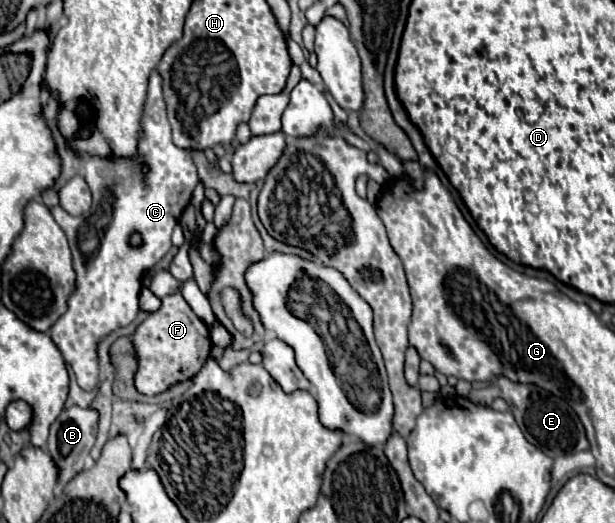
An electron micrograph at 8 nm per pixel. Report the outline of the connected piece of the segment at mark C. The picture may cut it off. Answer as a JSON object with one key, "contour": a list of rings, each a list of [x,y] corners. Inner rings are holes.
{"contour":[[[151,71],[149,77],[137,157],[89,155],[85,159],[85,179],[93,193],[89,213],[73,217],[61,207],[51,209],[73,251],[77,289],[67,303],[67,313],[51,327],[49,335],[63,359],[73,367],[77,383],[91,391],[95,389],[99,375],[97,341],[107,333],[129,325],[137,317],[143,273],[171,249],[173,227],[191,203],[191,195],[199,183],[191,155],[171,141],[171,127],[167,123],[157,71]],[[133,233],[141,235],[141,245],[129,243]]]}

